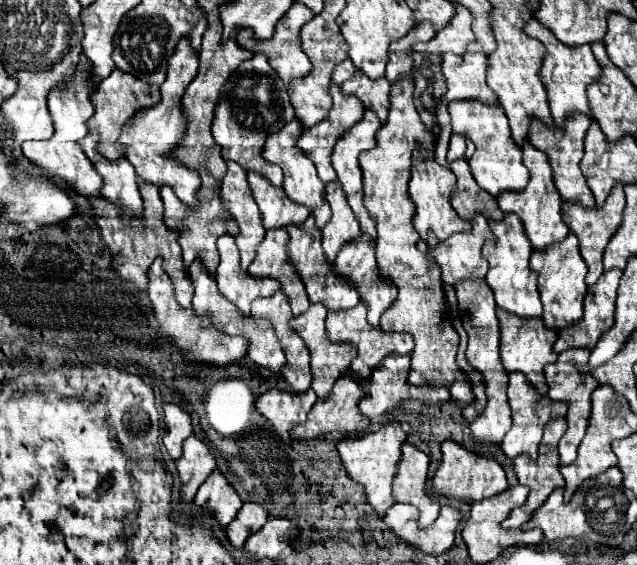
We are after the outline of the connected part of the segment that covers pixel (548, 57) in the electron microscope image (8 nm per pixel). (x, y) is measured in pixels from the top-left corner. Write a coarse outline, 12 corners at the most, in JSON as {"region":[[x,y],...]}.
{"region":[[534,17],[526,35],[546,47],[540,81],[554,123],[590,113],[600,79],[590,45],[570,47]]}

